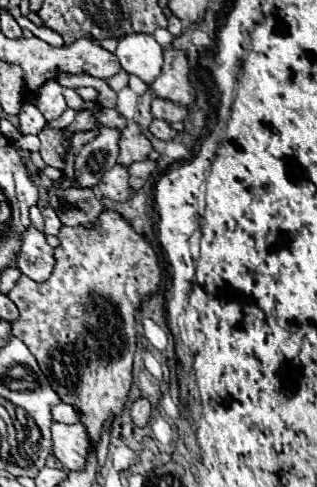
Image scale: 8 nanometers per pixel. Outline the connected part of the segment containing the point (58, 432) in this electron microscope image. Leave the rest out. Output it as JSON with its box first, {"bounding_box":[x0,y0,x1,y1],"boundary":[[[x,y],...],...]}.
{"bounding_box":[52,424,90,470],"boundary":[[[52,424],[52,448],[54,456],[66,470],[82,470],[86,466],[86,456],[90,448],[90,440],[86,428],[78,424]]]}

